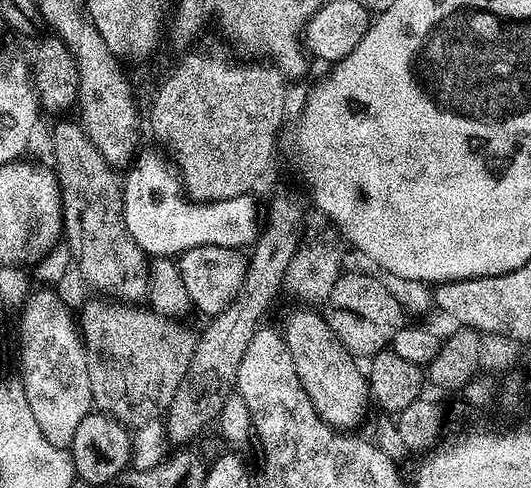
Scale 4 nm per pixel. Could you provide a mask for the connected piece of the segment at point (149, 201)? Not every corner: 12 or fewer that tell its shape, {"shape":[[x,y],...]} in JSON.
{"shape":[[144,152],[123,176],[146,257],[256,244],[254,197],[198,202]]}

